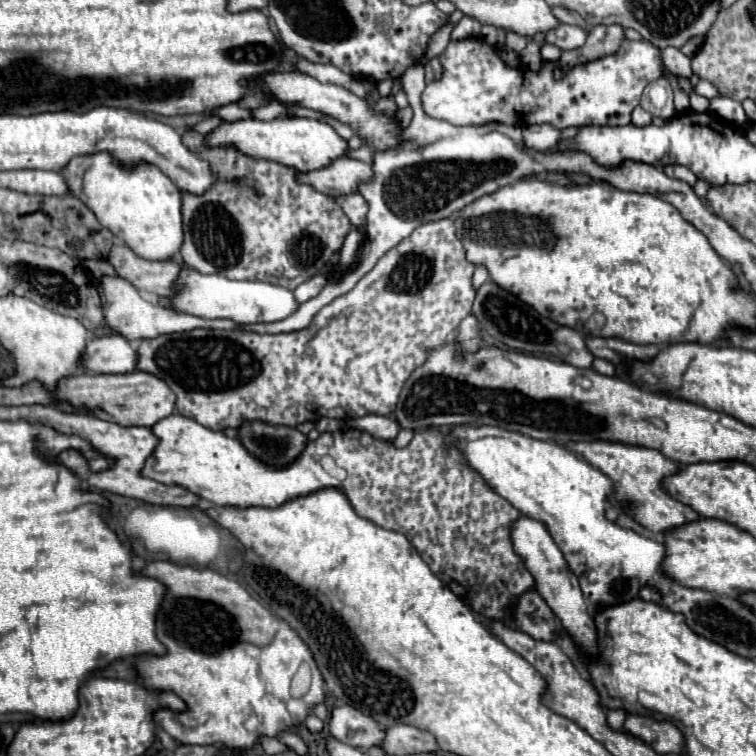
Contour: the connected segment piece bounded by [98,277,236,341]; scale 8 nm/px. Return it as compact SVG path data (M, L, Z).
M100 277L98 279L98 293L102 297L102 307L106 313L106 323L122 333L122 337L130 337L130 341L136 339L150 339L150 337L158 337L158 335L166 335L166 333L178 333L178 331L190 331L196 327L208 327L208 329L234 329L236 323L228 321L228 319L200 319L188 313L178 313L170 307L162 307L158 303L150 303L146 299L140 297L138 289L122 279L122 277Z

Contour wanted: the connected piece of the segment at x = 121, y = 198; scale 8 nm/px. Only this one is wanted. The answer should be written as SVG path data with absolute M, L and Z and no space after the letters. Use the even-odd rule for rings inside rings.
M96 153L92 157L74 157L62 175L66 181L70 181L70 193L80 197L80 201L98 217L98 221L102 221L102 225L106 225L116 239L130 245L138 257L168 261L180 253L184 243L182 193L158 167L140 165L126 171L112 163L108 153Z

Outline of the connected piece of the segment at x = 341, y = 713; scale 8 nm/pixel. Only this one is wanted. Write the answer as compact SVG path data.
M350 705L334 707L330 719L330 733L334 739L352 747L360 747L364 751L382 745L386 737L386 729L382 725Z

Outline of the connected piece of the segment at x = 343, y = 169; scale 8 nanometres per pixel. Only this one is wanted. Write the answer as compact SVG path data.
M336 159L322 169L296 171L296 183L310 185L316 191L332 197L354 193L358 181L366 181L370 177L372 177L370 165L354 159Z

